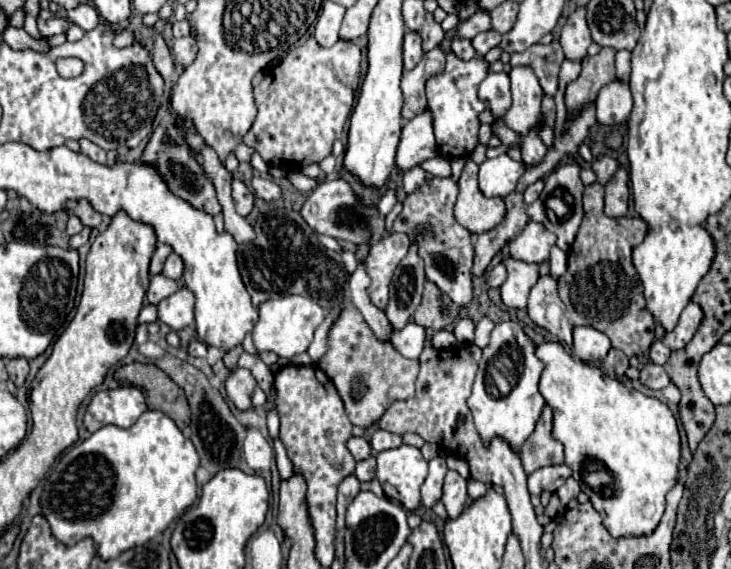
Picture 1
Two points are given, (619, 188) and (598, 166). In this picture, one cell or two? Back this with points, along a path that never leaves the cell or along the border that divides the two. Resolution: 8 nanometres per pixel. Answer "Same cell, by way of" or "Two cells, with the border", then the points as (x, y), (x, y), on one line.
Two cells, with the border (604, 186), (609, 182), (609, 179), (611, 179), (611, 177), (615, 175), (617, 169), (619, 169), (619, 167), (622, 164)

